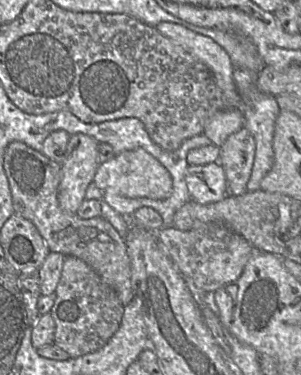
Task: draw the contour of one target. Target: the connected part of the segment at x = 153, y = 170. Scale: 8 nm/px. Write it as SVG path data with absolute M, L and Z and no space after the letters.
M142 148L124 151L113 159L100 164L93 183L101 190L113 189L128 198L149 198L164 200L173 192L173 180L168 170L151 154Z

